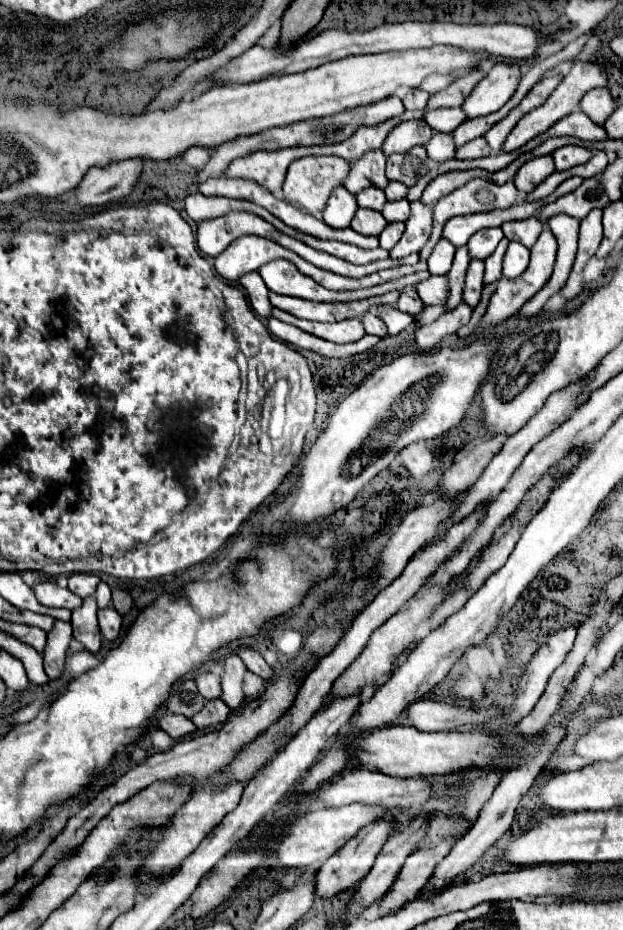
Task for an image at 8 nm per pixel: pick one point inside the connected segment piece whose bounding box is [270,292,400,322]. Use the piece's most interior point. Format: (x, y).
(320, 311)

